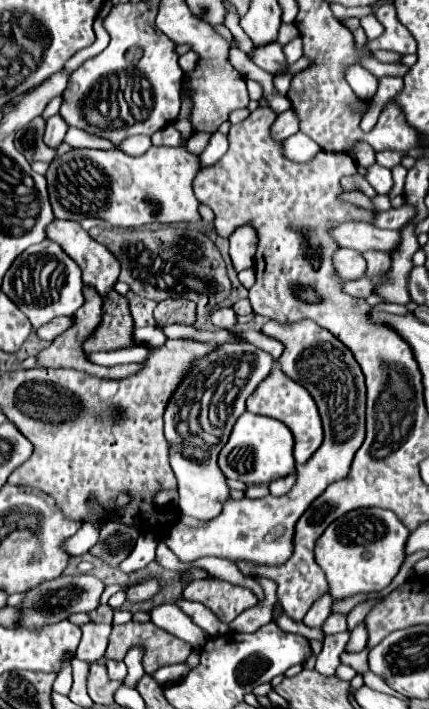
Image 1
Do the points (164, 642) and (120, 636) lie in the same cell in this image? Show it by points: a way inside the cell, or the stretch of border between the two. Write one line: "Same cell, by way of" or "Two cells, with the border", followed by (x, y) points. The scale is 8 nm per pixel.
Same cell, by way of (142, 641)

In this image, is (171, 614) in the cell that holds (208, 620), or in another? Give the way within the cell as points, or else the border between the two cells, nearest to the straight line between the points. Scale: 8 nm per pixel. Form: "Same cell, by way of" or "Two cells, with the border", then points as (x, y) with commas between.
Two cells, with the border (175, 604), (193, 620), (195, 625), (207, 631), (210, 637)

